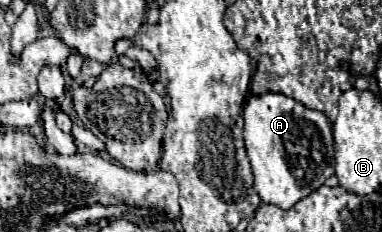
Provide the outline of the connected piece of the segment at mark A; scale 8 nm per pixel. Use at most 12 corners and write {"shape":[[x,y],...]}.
{"shape":[[248,97],[254,189],[290,209],[334,173],[324,113]]}

